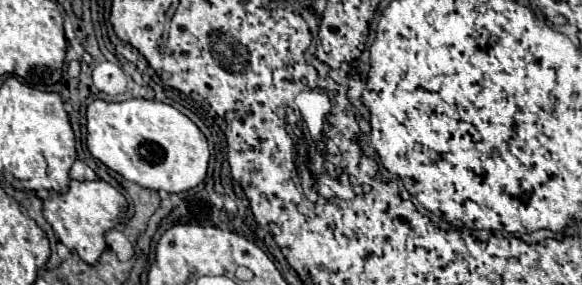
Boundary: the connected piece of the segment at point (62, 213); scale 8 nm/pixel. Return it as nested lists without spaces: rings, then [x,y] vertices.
[[[71,180],[69,192],[65,192],[65,194],[53,192],[43,202],[43,216],[53,226],[59,240],[71,252],[77,252],[85,264],[97,264],[101,254],[107,250],[105,234],[107,234],[107,230],[115,228],[121,222],[125,206],[127,206],[125,196],[103,180],[93,180],[93,182]]]

